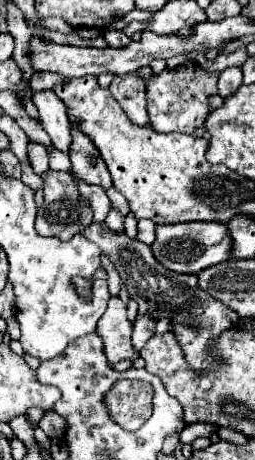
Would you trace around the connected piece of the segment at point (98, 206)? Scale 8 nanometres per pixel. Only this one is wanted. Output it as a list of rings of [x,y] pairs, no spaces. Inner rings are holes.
[[[69,171],[69,173],[75,177],[77,187],[79,187],[79,193],[91,203],[93,213],[95,213],[95,221],[103,223],[105,217],[107,217],[107,213],[109,213],[109,209],[111,209],[111,201],[107,199],[105,191],[103,191],[101,187],[97,187],[97,185],[87,185],[87,183],[83,183],[83,179],[79,179],[73,171]]]

